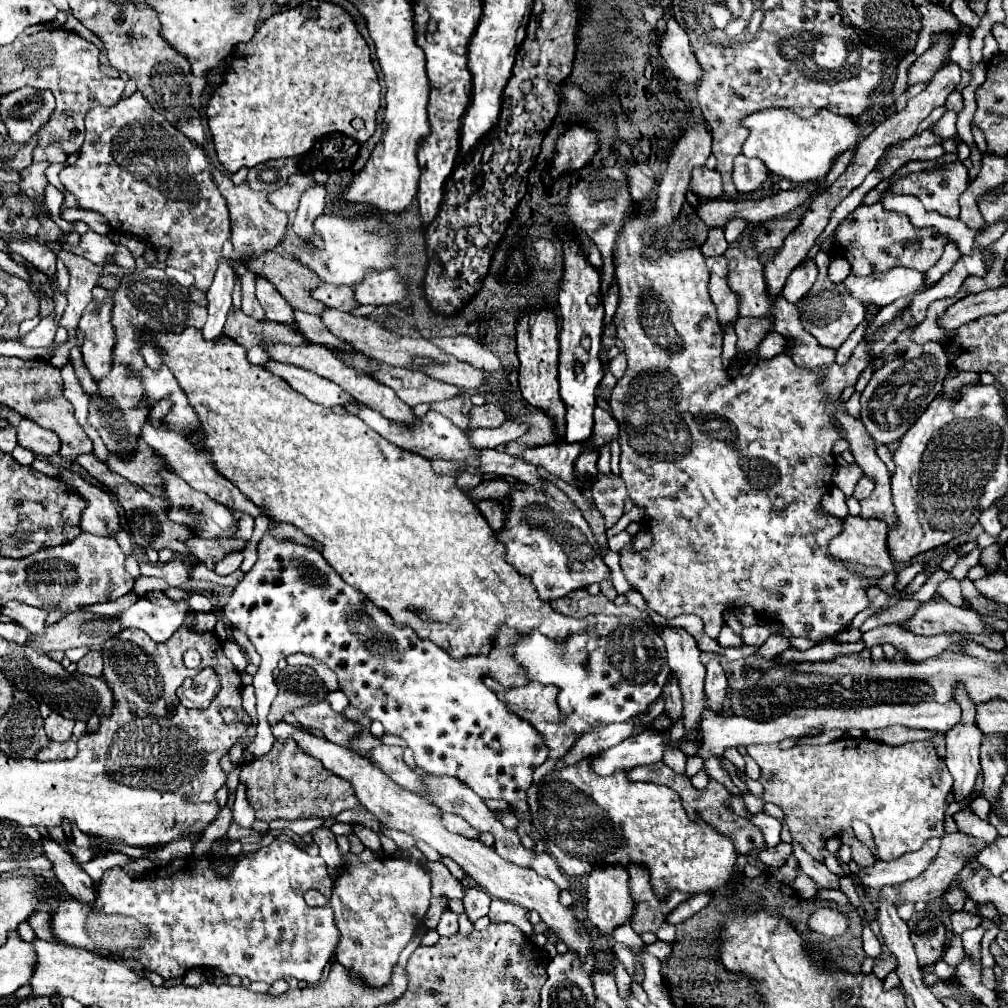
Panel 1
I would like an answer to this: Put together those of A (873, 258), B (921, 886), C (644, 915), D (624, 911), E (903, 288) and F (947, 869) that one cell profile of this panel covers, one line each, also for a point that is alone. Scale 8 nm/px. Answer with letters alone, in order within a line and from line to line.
A
B F
C
D
E

